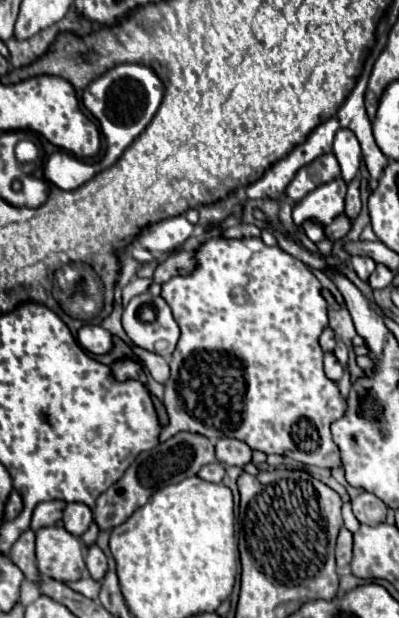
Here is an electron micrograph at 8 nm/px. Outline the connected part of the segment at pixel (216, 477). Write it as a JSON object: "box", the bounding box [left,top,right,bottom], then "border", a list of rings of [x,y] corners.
{"box":[197,463,225,483],"border":[[[211,463],[207,467],[203,467],[199,473],[197,473],[201,479],[205,481],[211,481],[211,483],[221,483],[223,475],[225,475],[225,469],[219,465],[219,463]]]}

